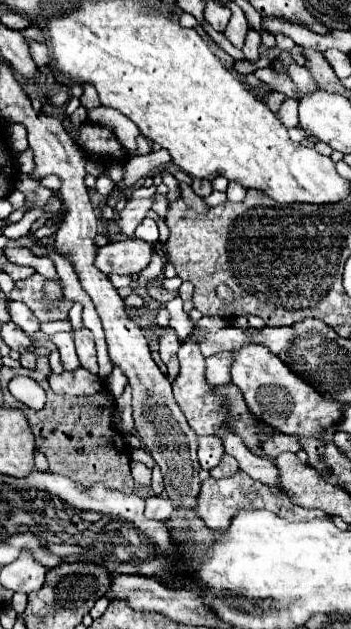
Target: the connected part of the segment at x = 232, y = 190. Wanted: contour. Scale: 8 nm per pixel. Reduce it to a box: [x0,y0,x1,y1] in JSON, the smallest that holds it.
[227,184,247,202]

